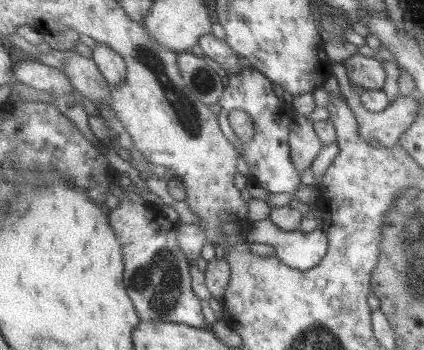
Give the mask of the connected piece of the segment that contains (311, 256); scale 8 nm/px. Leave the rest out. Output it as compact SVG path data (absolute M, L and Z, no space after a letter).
M269 217L265 220L255 222L254 225L249 226L246 232L246 240L250 243L268 244L274 249L274 254L280 260L292 268L300 270L310 270L316 268L327 256L330 250L330 242L328 242L328 233L322 229L316 229L312 232L286 232L280 229Z

